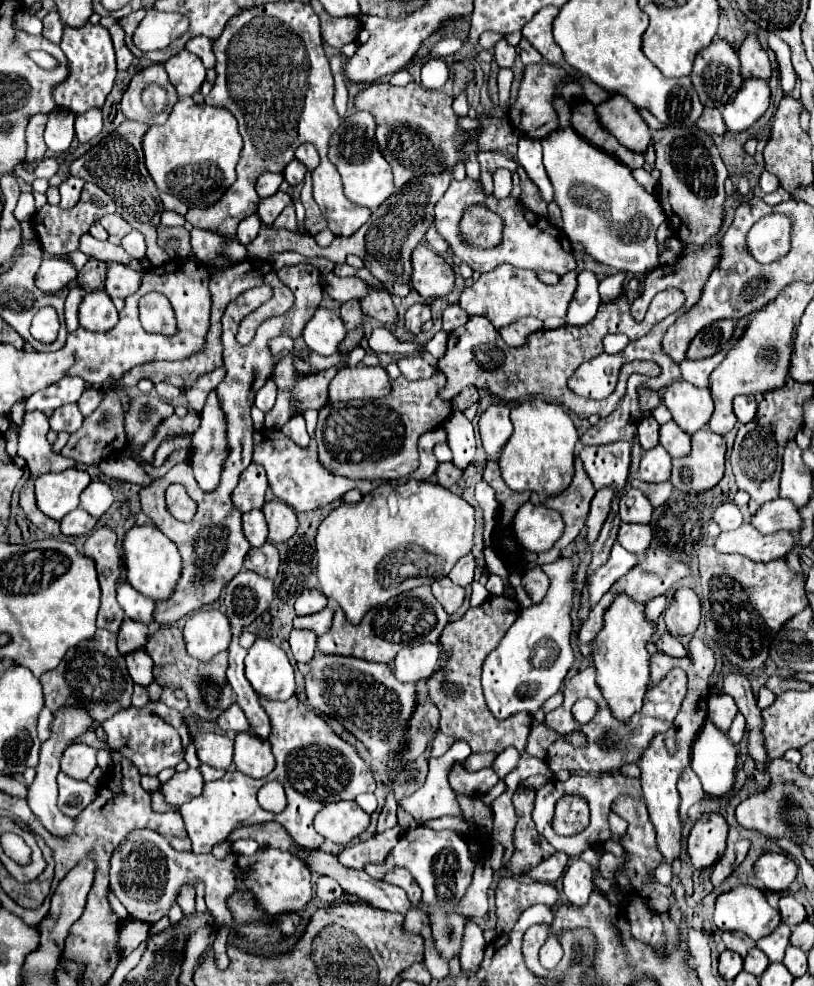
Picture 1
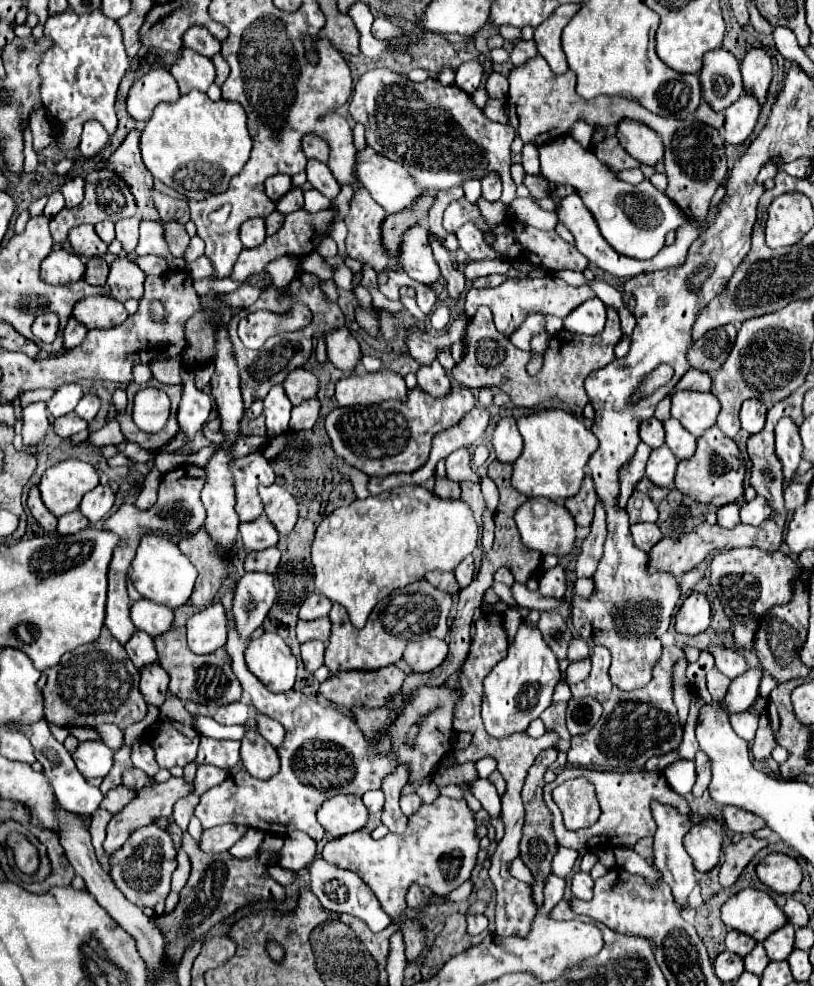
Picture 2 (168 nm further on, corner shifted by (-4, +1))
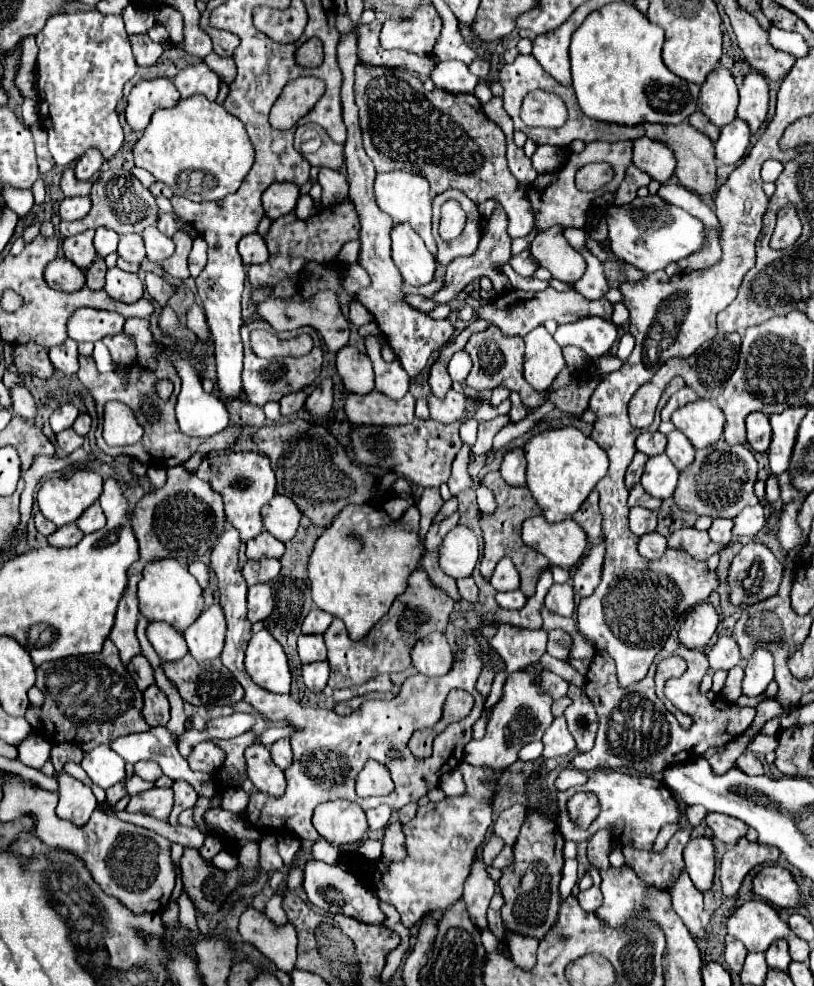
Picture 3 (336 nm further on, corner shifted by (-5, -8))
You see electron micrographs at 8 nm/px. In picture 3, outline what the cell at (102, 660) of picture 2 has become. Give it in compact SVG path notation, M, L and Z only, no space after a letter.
M110 640L104 642L100 654L44 662L36 668L36 688L40 688L46 696L46 702L42 706L42 736L52 744L70 742L88 752L94 746L108 744L118 736L146 732L150 728L142 716L142 692L132 684L130 674L118 656L118 648Z

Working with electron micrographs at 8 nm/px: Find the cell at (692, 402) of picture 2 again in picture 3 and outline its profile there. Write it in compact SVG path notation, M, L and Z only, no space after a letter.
M696 400L678 408L672 414L672 424L692 442L694 448L706 448L708 444L720 440L724 414L714 402Z

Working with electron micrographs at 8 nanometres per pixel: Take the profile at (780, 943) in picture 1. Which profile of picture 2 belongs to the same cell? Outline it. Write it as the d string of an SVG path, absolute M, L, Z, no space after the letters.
M787 923L785 927L777 929L775 933L771 933L763 945L765 945L765 951L769 955L771 961L783 961L791 955L793 951L793 943L795 943L795 929L791 923Z

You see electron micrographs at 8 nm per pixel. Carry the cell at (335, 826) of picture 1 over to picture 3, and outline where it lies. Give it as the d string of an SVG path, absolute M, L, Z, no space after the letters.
M348 800L320 804L312 822L320 836L330 844L354 844L368 832L364 810Z

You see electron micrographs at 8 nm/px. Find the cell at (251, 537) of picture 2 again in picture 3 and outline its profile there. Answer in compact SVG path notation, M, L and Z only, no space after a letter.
M262 530L258 538L246 542L246 556L260 560L260 558L280 558L284 554L284 544L270 536L270 532Z

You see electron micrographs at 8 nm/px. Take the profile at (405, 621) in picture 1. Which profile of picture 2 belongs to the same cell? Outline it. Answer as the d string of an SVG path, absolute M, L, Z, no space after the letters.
M425 579L411 583L403 589L395 589L391 597L385 597L381 603L377 603L377 607L371 611L363 629L355 629L351 625L345 607L333 605L329 613L333 627L331 627L329 645L325 651L325 667L329 669L331 675L339 675L345 671L355 671L355 669L375 671L375 669L393 665L403 657L405 645L413 641L417 635L427 631L429 637L445 639L449 631L449 625L447 625L449 609L451 609L451 595L435 589Z

